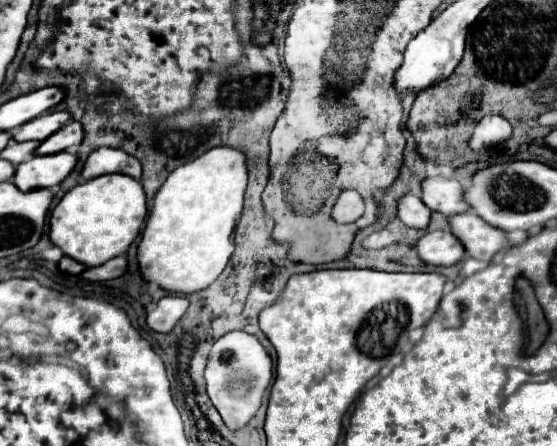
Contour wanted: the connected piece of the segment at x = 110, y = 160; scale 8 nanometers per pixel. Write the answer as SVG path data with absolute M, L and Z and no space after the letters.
M106 146L94 150L88 156L88 160L82 168L82 178L92 180L92 178L112 174L112 172L126 174L126 176L132 176L136 180L142 178L142 168L140 168L140 162L136 158L130 158L130 154L126 154L122 150L106 148Z

